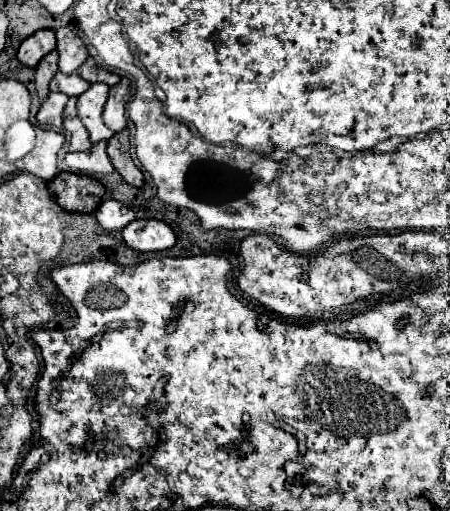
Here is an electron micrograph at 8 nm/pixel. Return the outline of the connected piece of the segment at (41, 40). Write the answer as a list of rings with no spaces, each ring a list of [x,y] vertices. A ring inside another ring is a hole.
[[[37,31],[35,35],[27,37],[17,53],[17,59],[25,67],[37,67],[39,61],[55,49],[55,33],[53,31]]]

